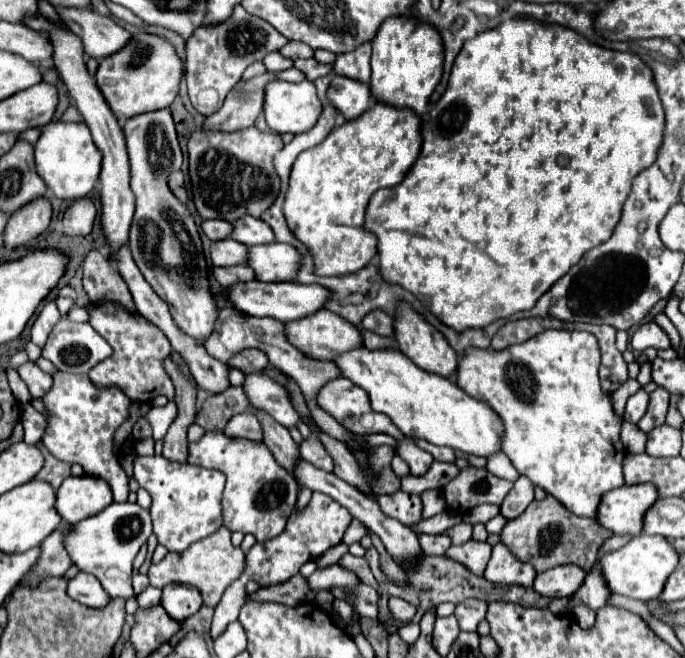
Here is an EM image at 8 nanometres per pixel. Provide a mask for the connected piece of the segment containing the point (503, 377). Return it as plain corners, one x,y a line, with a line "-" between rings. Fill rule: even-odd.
544,330
524,344
512,344
504,350
466,348
454,376
460,388
472,396
482,396
502,418
506,428
502,452
512,460
516,470
552,494
576,516
592,520
596,520
602,496
624,484
624,446
620,442
620,426
624,418
614,412
612,398
604,396
600,388
598,366
600,348
590,332

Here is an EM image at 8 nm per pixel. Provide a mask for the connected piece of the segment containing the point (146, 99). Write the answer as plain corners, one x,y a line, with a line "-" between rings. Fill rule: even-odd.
136,34
132,42
110,58
104,58
96,72
96,86
118,120
168,108
178,94
182,62
170,42
152,34

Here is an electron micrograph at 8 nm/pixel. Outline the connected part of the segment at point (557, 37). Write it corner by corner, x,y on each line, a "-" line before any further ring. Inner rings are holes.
515,18
492,28
492,32
480,32
480,36
472,36
472,40
464,42
464,48
454,60
448,88
432,106
432,120
425,127
422,154
406,178
398,186
372,194
366,210
366,228
378,236
380,272
384,280
410,290
446,326
460,332
464,328
482,328
496,318
508,318
520,310
530,310
538,296
542,296
560,276
564,276
568,268
584,256
584,252
610,238
620,220
622,204
630,192
634,176
656,162
664,140
664,110
652,80
652,70
638,56
596,46
578,32
560,24
546,24
536,18
-
496,34
502,36
500,42
496,42
-
436,124
456,124
456,130
442,130
440,134

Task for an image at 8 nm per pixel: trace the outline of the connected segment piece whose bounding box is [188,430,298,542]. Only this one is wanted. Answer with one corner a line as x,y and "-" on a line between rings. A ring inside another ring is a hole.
220,430
206,432
198,442
188,446
188,462
204,468
216,468
226,474
222,496
224,526
228,530
252,532
260,542
282,534
290,512
296,508
298,482
290,472
284,472
264,442
226,438

